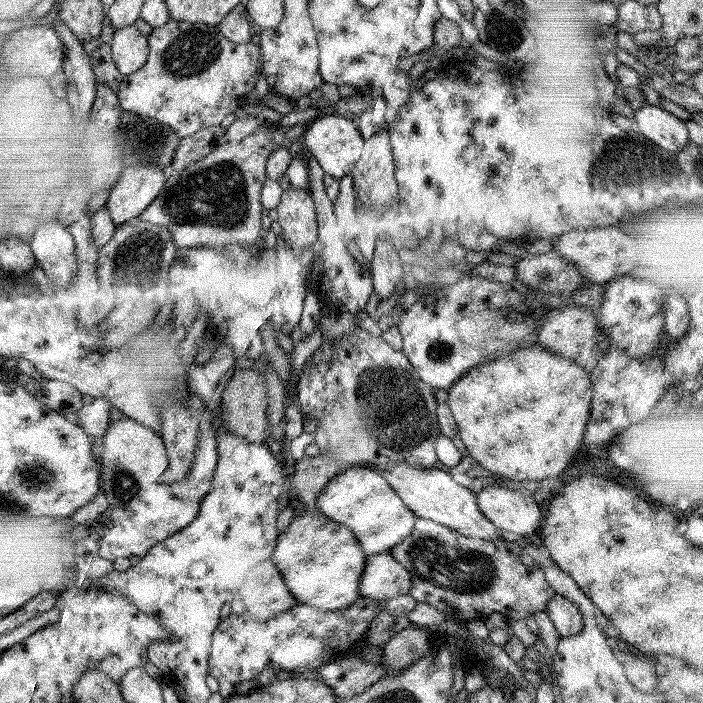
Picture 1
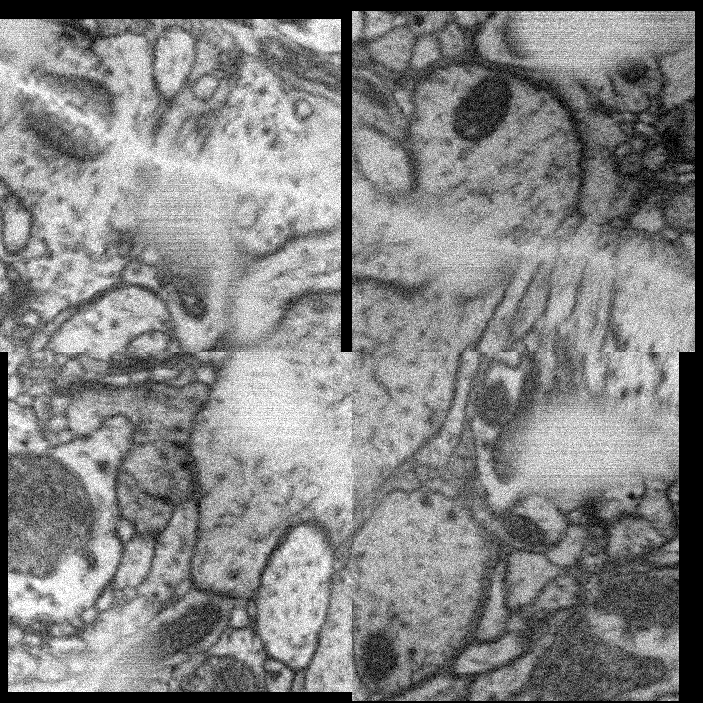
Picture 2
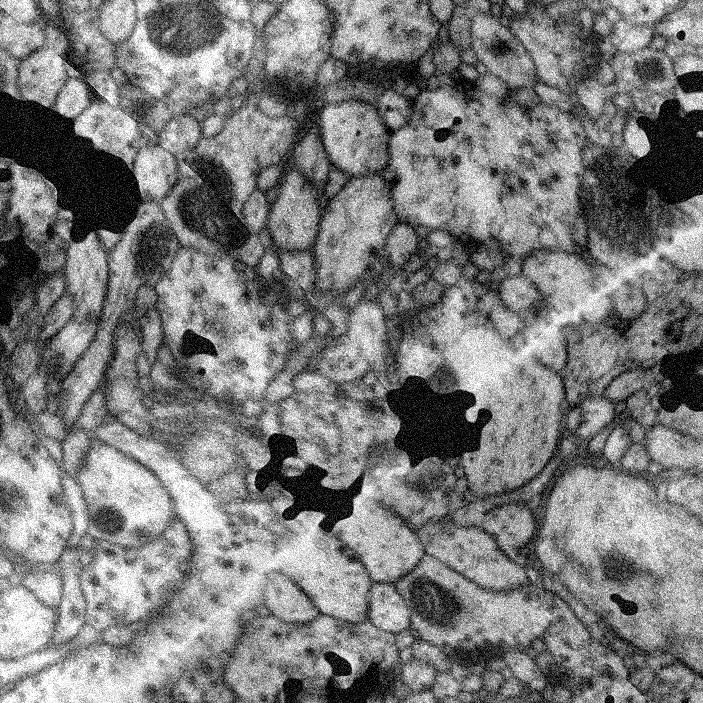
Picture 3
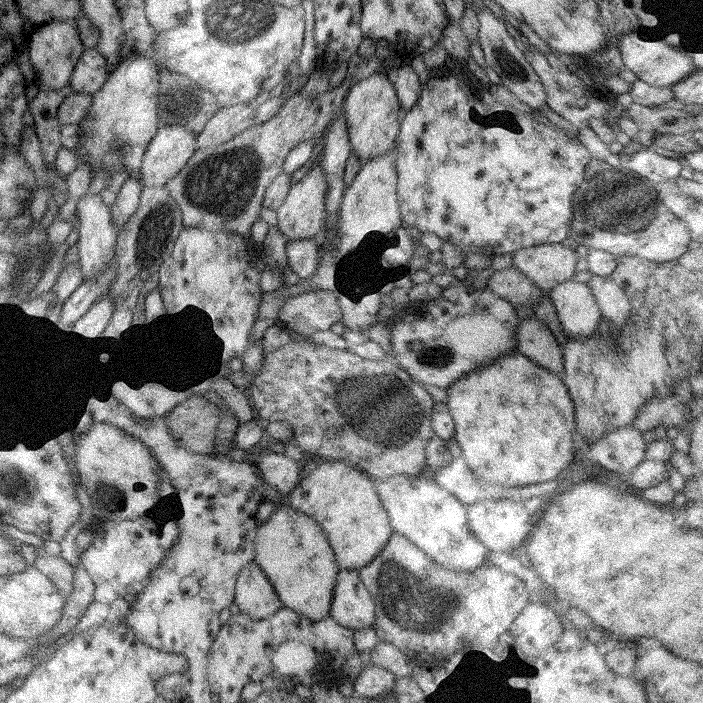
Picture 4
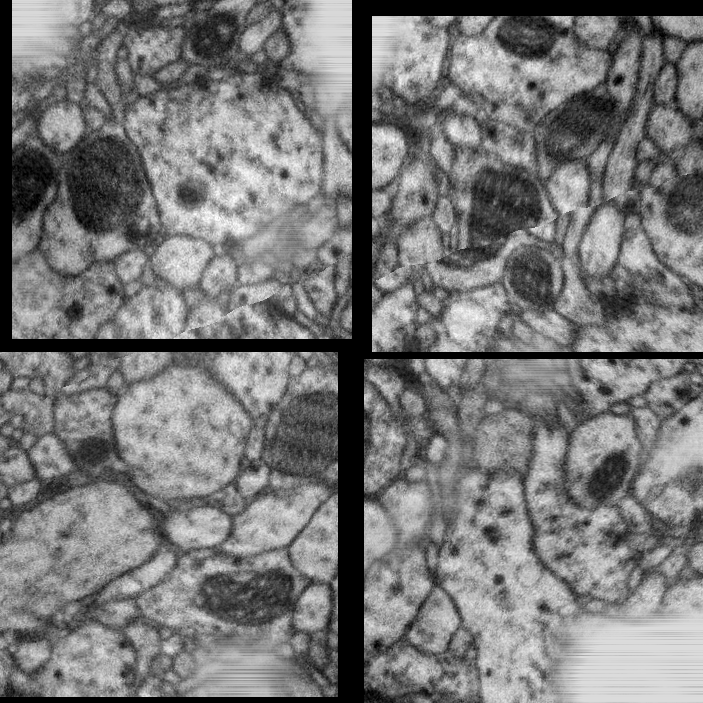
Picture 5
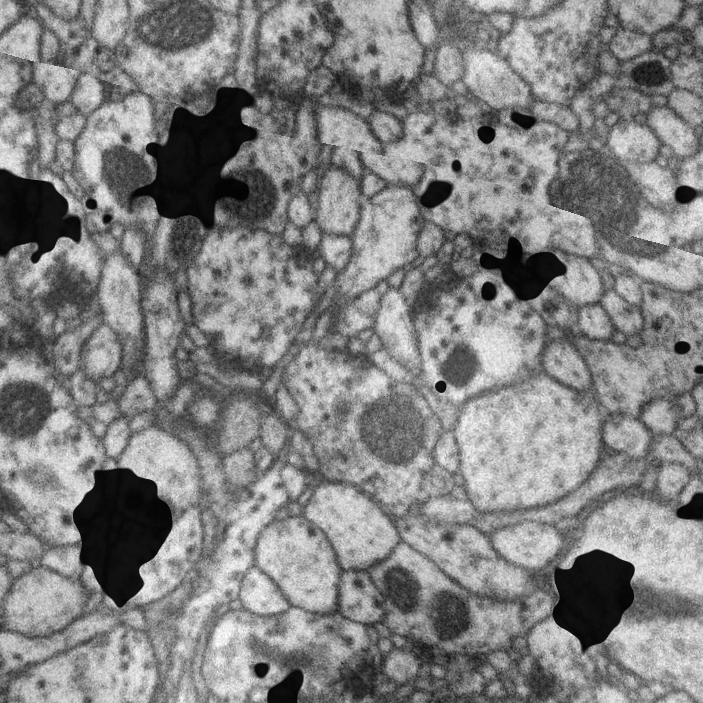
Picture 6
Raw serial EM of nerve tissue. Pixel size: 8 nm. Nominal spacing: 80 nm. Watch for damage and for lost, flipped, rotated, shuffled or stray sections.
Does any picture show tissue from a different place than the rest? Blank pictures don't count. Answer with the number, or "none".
2

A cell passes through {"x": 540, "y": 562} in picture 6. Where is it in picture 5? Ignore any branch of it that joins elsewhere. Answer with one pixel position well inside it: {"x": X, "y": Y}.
{"x": 203, "y": 528}

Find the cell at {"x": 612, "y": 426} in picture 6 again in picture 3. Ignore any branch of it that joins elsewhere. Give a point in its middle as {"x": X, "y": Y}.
{"x": 590, "y": 417}

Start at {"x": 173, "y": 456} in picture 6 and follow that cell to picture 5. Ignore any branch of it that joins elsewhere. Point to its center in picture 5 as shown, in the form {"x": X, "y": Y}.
{"x": 606, "y": 452}

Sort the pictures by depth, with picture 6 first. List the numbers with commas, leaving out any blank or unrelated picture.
6, 3, 4, 1, 5

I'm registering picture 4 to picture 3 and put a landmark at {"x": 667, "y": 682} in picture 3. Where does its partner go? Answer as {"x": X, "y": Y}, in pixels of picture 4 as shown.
{"x": 641, "y": 665}

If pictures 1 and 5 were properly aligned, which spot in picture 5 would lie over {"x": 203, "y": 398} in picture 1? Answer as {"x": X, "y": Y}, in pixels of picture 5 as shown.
{"x": 519, "y": 396}

